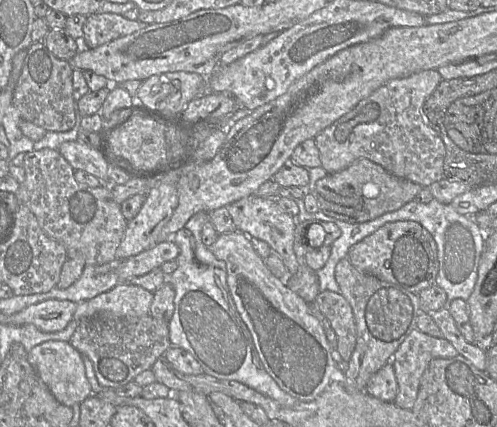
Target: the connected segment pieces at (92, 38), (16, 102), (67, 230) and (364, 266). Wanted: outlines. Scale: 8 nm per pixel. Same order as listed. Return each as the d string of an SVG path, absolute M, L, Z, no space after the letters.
M97 12L87 16L83 39L88 48L96 48L122 36L132 34L148 24L129 20L121 14Z
M43 41L32 43L14 88L12 104L20 112L22 120L47 131L65 132L72 129L76 124L76 114L71 63L54 56Z
M44 148L27 152L23 168L25 180L15 193L18 204L25 205L36 216L42 230L66 248L67 258L84 256L86 265L102 265L113 261L116 250L124 236L127 220L121 212L120 204L114 201L110 184L89 187L80 184L74 177L75 169L56 149Z
M388 222L371 235L352 245L347 259L359 271L419 295L436 283L439 270L437 245L432 235L418 222Z

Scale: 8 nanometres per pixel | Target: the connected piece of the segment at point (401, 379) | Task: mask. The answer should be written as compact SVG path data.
M414 329L391 360L398 383L393 403L411 410L417 398L421 377L429 362L435 358L453 358L457 355L457 350L444 337L432 337Z

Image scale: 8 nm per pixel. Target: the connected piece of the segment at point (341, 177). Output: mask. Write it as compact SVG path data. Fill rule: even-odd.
M360 158L345 169L328 173L319 179L312 194L319 211L346 223L358 224L400 209L416 199L422 188L415 182L388 173L383 167L366 158Z

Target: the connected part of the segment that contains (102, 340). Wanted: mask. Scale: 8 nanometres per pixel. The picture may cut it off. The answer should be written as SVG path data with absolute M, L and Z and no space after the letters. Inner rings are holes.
M147 314L141 317L114 317L108 315L93 315L91 317L83 318L80 320L78 326L76 327L71 340L69 342L73 348L75 348L81 355L86 355L92 363L95 376L98 383L103 389L116 389L121 386L128 384L129 382L134 381L135 377L145 370L150 370L155 363L155 361L162 355L165 351L172 346L169 339L169 329L168 323L154 318L151 314Z

